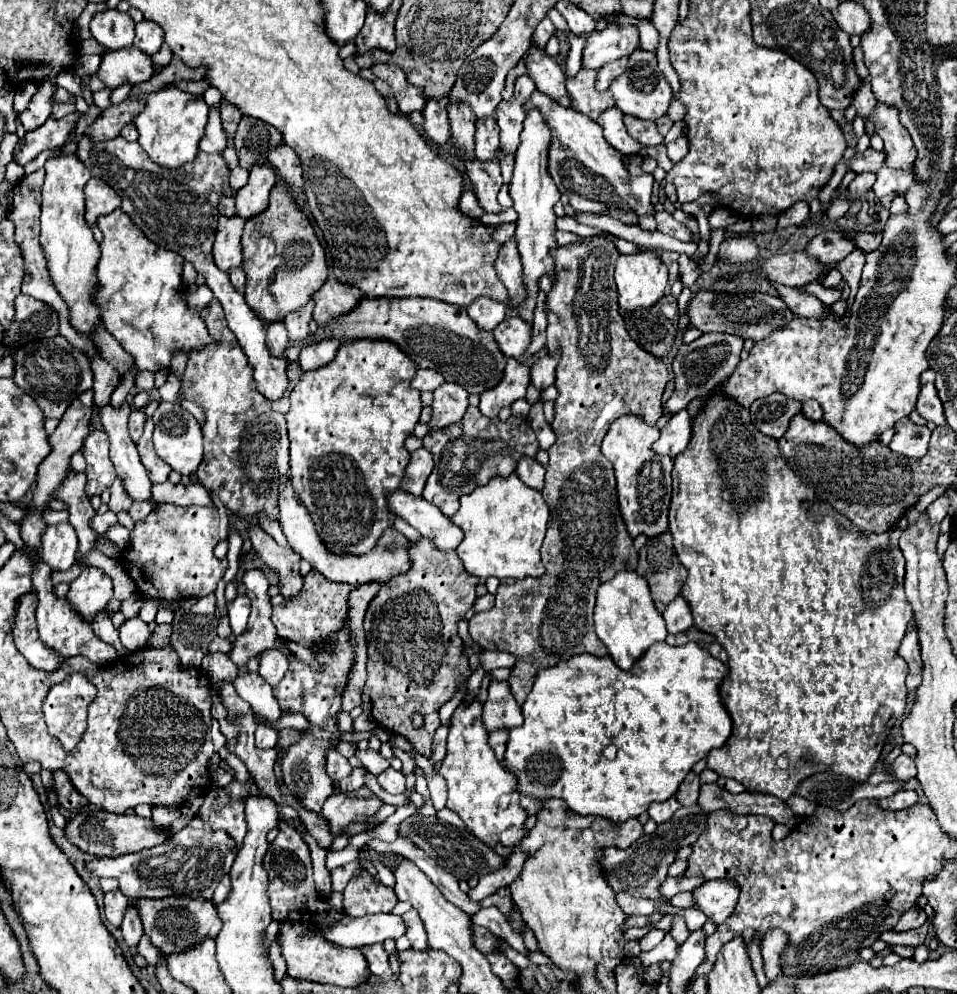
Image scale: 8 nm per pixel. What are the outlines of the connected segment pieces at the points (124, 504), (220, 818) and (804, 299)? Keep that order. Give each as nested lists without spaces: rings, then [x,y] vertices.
[[[116,479],[116,481],[112,483],[112,487],[110,487],[110,489],[112,489],[112,497],[110,497],[110,501],[108,501],[110,511],[114,511],[114,513],[128,511],[128,509],[130,509],[130,505],[132,505],[132,499],[128,499],[126,491],[122,489],[120,479]]]
[[[220,793],[218,807],[210,813],[210,827],[214,827],[216,831],[226,831],[236,841],[236,847],[242,849],[242,839],[246,835],[244,803],[228,803],[228,797]]]
[[[774,285],[776,291],[780,293],[780,297],[786,301],[786,305],[798,315],[798,317],[804,317],[804,319],[824,319],[828,313],[826,313],[826,305],[816,299],[814,295],[810,293],[804,293],[800,289],[790,289],[790,287],[784,287],[784,285]]]

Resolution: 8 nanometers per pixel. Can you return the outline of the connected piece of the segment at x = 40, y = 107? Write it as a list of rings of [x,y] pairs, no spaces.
[[[48,79],[38,85],[38,91],[32,97],[28,109],[24,113],[20,113],[20,121],[26,131],[38,129],[52,115],[52,103],[50,103],[52,93],[54,93],[54,85]]]

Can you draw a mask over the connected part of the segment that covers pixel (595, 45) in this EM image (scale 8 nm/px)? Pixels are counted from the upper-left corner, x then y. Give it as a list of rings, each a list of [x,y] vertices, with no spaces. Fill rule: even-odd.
[[[608,25],[604,31],[592,31],[588,35],[582,65],[588,69],[600,69],[604,63],[628,57],[638,47],[638,25]]]

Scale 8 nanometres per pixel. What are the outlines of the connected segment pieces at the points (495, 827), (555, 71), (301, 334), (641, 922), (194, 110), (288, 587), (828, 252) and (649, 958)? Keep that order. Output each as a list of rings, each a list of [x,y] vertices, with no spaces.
[[[474,699],[472,703],[462,701],[452,713],[446,749],[448,753],[438,771],[448,785],[446,807],[458,813],[468,831],[490,847],[494,847],[496,843],[520,843],[520,839],[526,835],[522,825],[528,815],[522,809],[520,795],[516,791],[518,779],[514,779],[514,775],[510,775],[510,771],[506,771],[496,761],[494,751],[488,745],[488,733],[482,725],[482,703],[478,699]]]
[[[530,43],[530,51],[526,53],[524,63],[526,63],[528,75],[536,83],[538,91],[556,99],[564,107],[570,107],[570,99],[564,89],[564,73],[558,67],[556,59],[548,57],[546,51],[542,47],[538,47],[536,43]]]
[[[308,301],[302,309],[286,315],[284,325],[286,325],[286,329],[288,329],[290,341],[298,341],[298,339],[308,337],[308,333],[310,333],[308,323],[312,321],[312,311],[314,311],[314,301]]]
[[[638,915],[638,917],[628,917],[622,925],[622,931],[628,927],[642,927],[642,929],[652,929],[654,925],[650,923],[650,919],[646,915]]]
[[[168,87],[164,91],[152,93],[146,99],[146,109],[134,121],[140,133],[138,143],[148,153],[148,157],[162,167],[174,169],[174,167],[182,167],[182,163],[192,163],[206,131],[208,113],[210,107],[202,97],[184,93],[176,87]]]
[[[260,527],[250,529],[250,541],[258,559],[262,559],[262,563],[266,563],[266,567],[270,567],[270,571],[278,575],[280,595],[284,599],[292,599],[294,595],[300,595],[304,587],[304,577],[298,571],[300,555],[294,549],[280,547]]]
[[[822,231],[820,235],[812,237],[810,243],[806,245],[806,253],[810,257],[814,257],[818,263],[822,265],[834,265],[840,259],[844,259],[856,245],[846,239],[842,233],[838,231]]]
[[[666,935],[658,947],[654,947],[654,951],[650,953],[640,953],[640,961],[644,967],[652,965],[652,963],[658,963],[662,959],[668,959],[668,961],[674,961],[676,955],[678,955],[678,947],[680,943],[672,937],[672,935]]]

